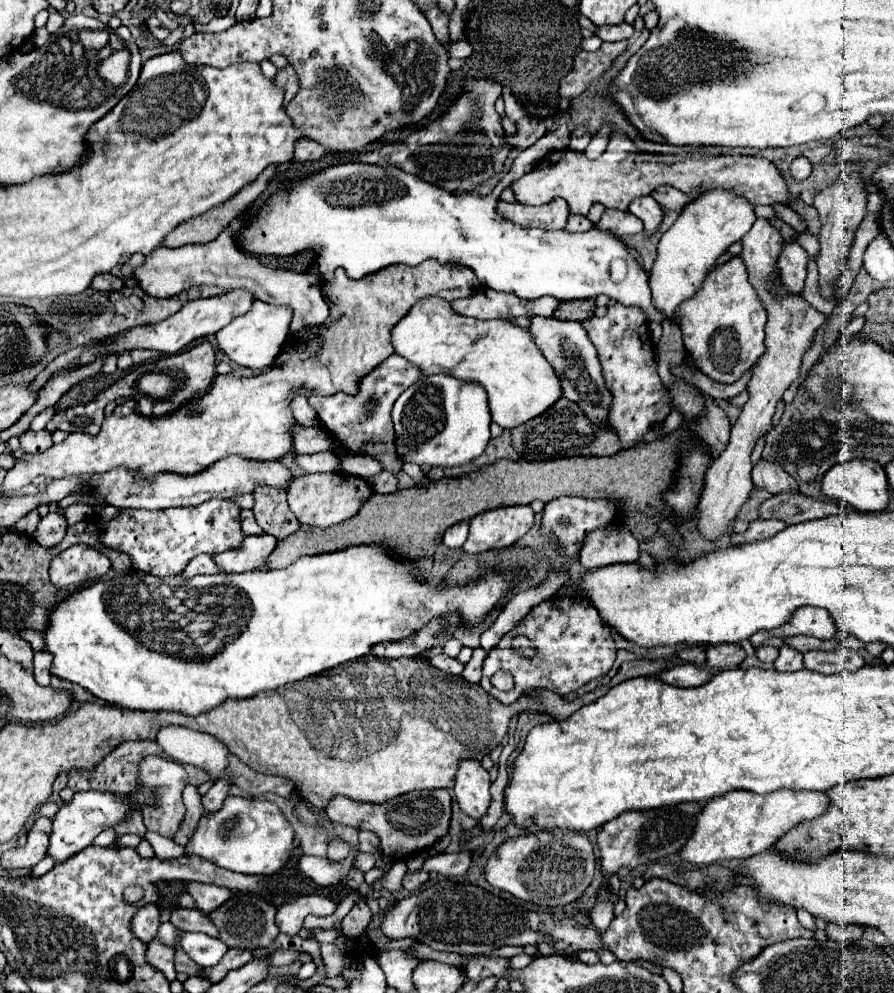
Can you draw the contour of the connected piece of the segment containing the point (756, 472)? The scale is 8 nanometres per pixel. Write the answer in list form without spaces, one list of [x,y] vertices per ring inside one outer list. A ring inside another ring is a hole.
[[[760,460],[754,466],[752,480],[754,480],[754,486],[758,486],[770,494],[784,494],[784,492],[798,494],[800,492],[796,480],[788,472],[784,472],[778,464],[770,464],[766,460]]]

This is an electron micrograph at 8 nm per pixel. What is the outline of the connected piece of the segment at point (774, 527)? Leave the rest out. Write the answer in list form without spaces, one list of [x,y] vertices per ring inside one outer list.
[[[756,518],[754,522],[750,522],[750,528],[744,534],[734,535],[734,542],[744,544],[744,542],[756,542],[756,540],[764,540],[774,536],[776,532],[784,530],[786,524],[782,520],[760,520]]]

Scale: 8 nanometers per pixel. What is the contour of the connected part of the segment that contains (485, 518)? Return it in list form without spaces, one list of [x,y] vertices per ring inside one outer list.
[[[510,506],[482,512],[470,520],[470,534],[462,548],[468,554],[508,548],[520,540],[532,524],[534,512],[530,506]]]

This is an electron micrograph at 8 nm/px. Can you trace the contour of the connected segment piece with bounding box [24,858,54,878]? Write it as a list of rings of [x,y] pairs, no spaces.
[[[44,858],[40,864],[36,864],[32,870],[28,870],[28,874],[24,874],[24,876],[28,876],[28,878],[38,878],[38,876],[44,876],[50,868],[54,866],[54,862],[50,860],[50,858]]]

